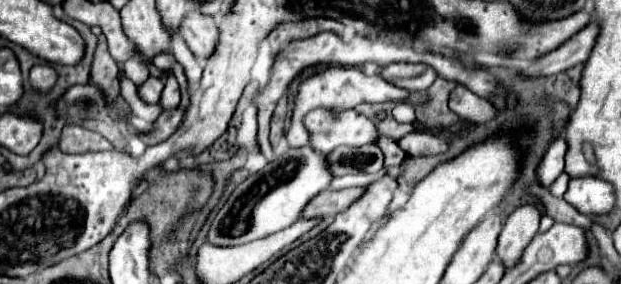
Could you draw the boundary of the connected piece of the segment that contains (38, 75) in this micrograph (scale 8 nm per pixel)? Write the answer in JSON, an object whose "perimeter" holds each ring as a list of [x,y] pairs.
{"perimeter":[[[35,66],[35,68],[31,70],[29,80],[31,80],[31,84],[33,84],[35,90],[43,92],[43,90],[49,90],[49,88],[55,84],[57,74],[55,74],[55,70],[53,70],[51,66]]]}

